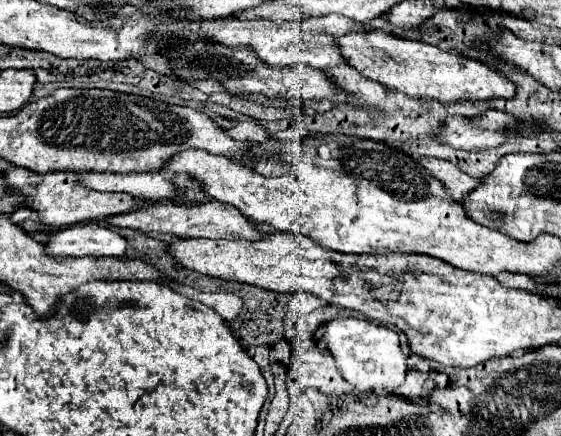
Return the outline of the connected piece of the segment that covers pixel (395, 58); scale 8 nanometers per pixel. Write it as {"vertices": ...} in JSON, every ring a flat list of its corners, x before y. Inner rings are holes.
{"vertices":[[368,31,368,35,352,33,340,37,338,41,340,51,348,55,348,65,356,67,366,79,378,81,384,87,402,91,414,99,434,99,448,105,460,101,512,99,512,95,516,95,516,85,486,63,468,59,460,53,442,51,422,41,400,39,384,31]]}

